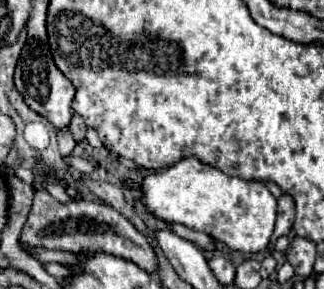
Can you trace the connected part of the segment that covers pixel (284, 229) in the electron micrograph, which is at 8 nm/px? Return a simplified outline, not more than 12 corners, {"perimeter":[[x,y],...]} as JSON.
{"perimeter":[[289,195],[279,197],[277,223],[269,251],[281,235],[289,235],[295,221],[295,203]]}

